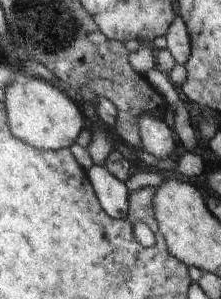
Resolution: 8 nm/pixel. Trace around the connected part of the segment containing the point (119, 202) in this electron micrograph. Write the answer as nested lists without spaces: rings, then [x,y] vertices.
[[[92,165],[87,172],[105,213],[113,220],[125,219],[131,211],[131,195],[126,184],[113,176],[104,165]]]

